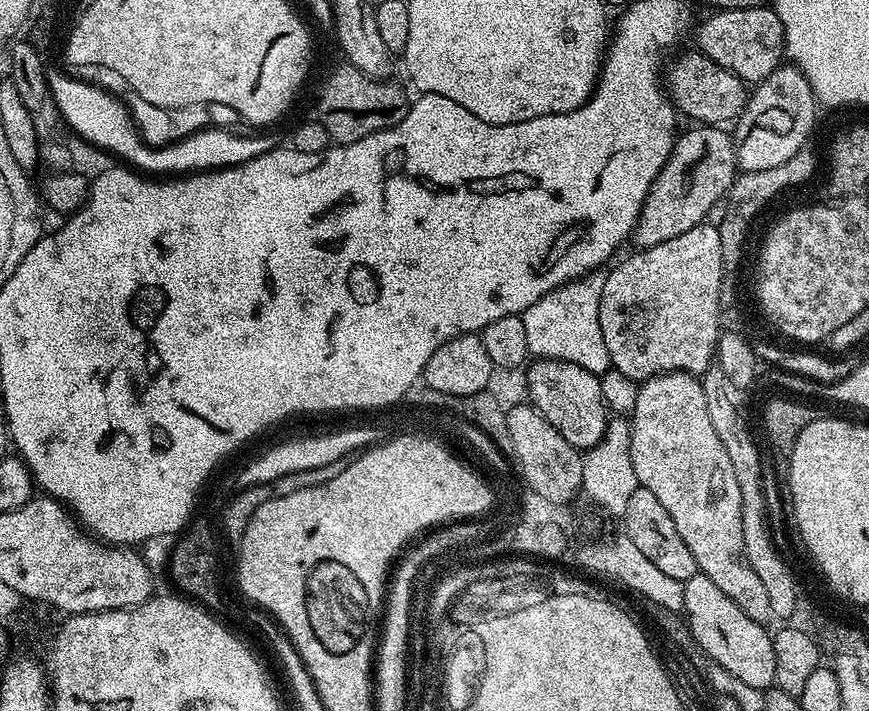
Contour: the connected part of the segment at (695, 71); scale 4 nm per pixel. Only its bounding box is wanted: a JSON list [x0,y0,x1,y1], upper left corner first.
[666,50,750,126]

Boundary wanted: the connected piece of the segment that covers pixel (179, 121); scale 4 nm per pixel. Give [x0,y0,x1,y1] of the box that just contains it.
[68,64,241,147]

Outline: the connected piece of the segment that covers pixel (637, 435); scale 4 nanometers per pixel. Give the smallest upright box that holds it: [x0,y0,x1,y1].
[630,372,773,625]

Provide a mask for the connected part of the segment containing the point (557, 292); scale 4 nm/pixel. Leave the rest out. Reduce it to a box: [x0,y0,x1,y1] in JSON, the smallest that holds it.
[521,272,611,376]

